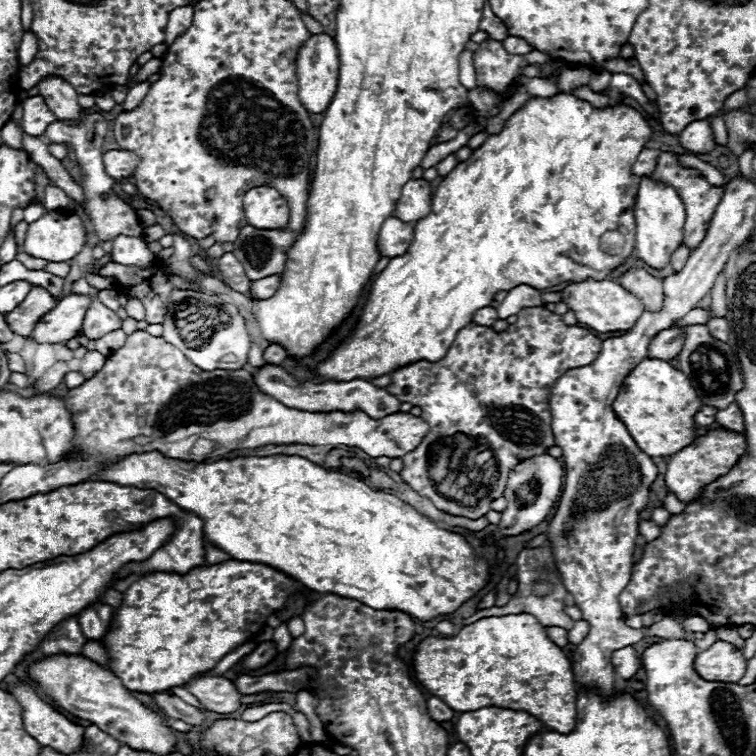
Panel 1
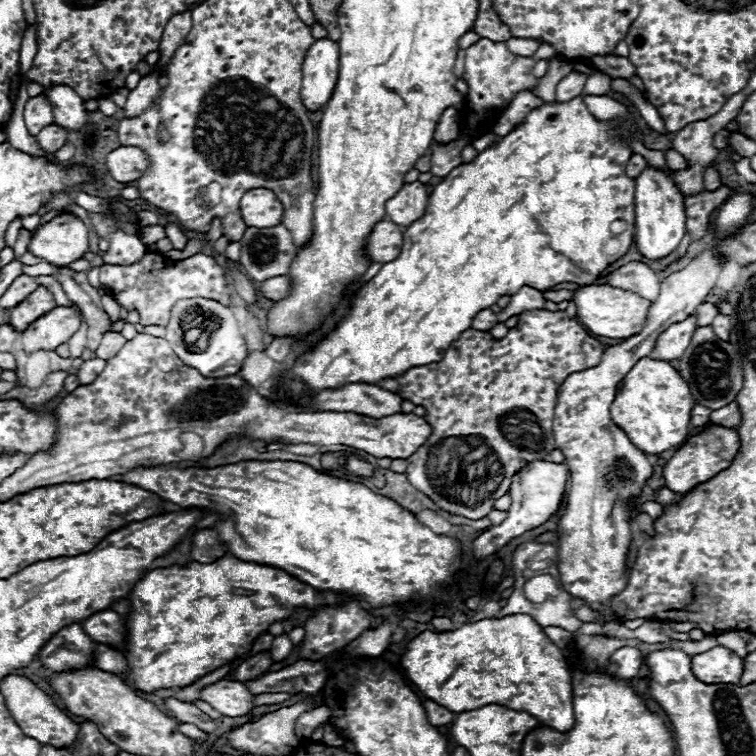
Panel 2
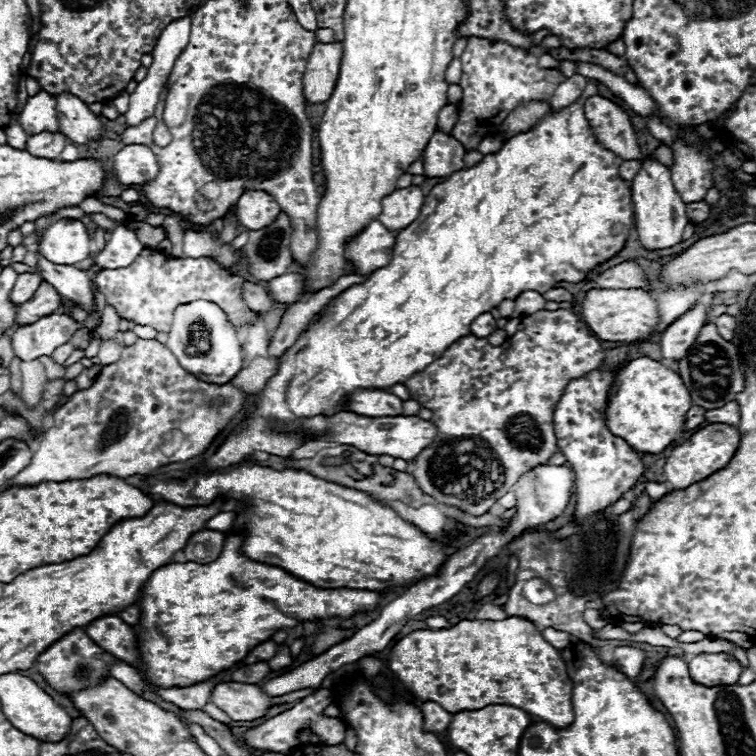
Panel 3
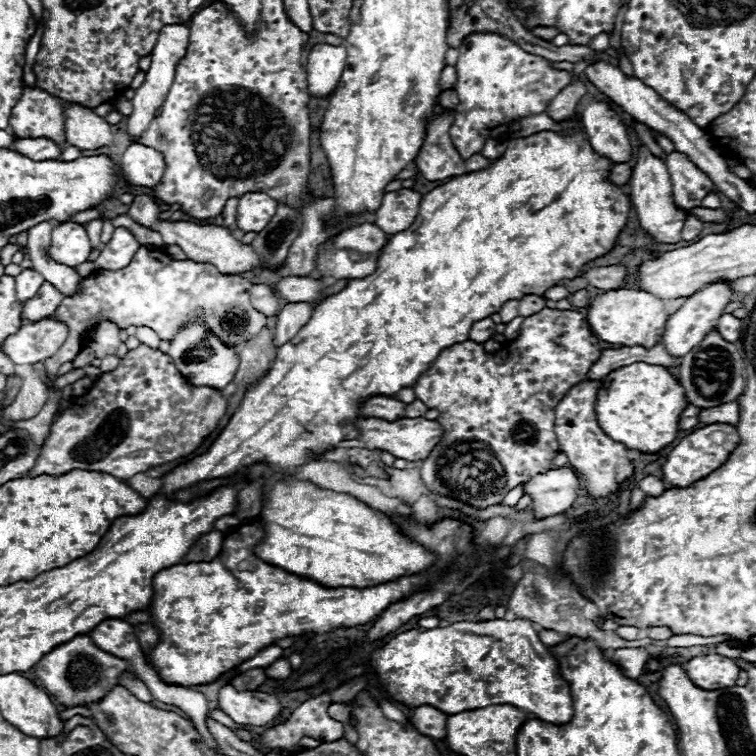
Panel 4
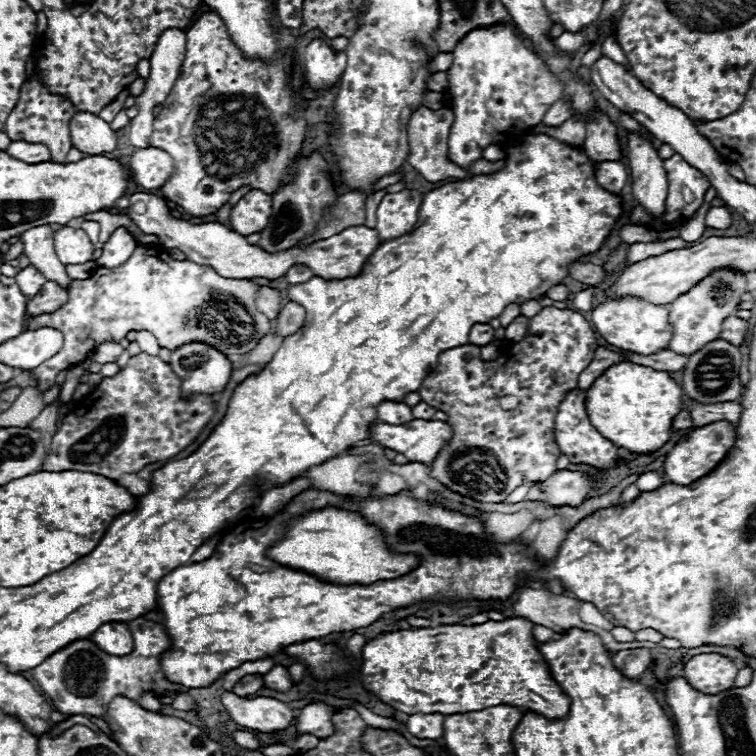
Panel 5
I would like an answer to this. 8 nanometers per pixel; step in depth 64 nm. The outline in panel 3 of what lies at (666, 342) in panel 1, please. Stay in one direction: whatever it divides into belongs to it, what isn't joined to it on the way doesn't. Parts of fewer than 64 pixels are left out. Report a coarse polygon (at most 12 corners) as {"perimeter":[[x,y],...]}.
{"perimeter":[[696,304],[660,336],[662,358],[680,360],[712,304]]}

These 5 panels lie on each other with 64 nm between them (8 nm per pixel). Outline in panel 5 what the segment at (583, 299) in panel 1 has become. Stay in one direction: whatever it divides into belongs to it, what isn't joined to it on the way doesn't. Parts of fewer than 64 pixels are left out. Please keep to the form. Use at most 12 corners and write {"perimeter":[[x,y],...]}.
{"perimeter":[[604,300],[592,328],[638,354],[668,348],[668,306]]}

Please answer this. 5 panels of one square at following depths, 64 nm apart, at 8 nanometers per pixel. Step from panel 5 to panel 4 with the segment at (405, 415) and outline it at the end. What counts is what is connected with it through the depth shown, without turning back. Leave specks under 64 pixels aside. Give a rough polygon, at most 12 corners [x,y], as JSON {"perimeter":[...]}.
{"perimeter":[[386,396],[368,398],[364,416],[398,420],[404,418],[404,402]]}

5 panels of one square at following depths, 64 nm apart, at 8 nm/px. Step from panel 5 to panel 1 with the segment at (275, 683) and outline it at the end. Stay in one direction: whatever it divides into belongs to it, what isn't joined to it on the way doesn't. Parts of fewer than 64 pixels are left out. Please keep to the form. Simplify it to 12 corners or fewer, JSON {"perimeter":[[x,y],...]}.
{"perimeter":[[282,622],[274,632],[274,642],[278,652],[290,646],[292,636],[286,622]]}

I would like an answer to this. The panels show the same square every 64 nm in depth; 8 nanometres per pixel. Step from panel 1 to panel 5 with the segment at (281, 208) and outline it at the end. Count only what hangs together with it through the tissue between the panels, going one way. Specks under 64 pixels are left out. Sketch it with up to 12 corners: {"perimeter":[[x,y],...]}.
{"perimeter":[[250,190],[230,212],[232,230],[250,236],[266,228],[272,198]]}

